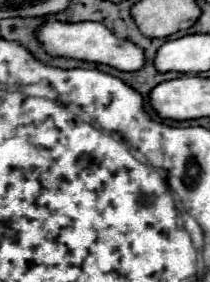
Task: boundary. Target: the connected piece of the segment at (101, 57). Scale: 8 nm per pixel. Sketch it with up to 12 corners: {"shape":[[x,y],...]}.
{"shape":[[46,21],[54,57],[140,71],[144,49],[102,23]]}

